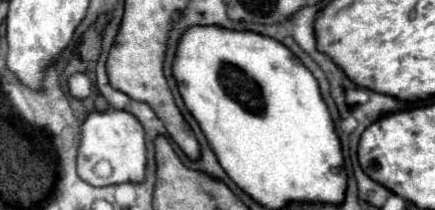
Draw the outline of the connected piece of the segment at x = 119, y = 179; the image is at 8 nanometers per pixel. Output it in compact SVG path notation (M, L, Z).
M93 111L81 125L77 173L91 185L139 183L145 177L145 139L141 123L127 111Z

